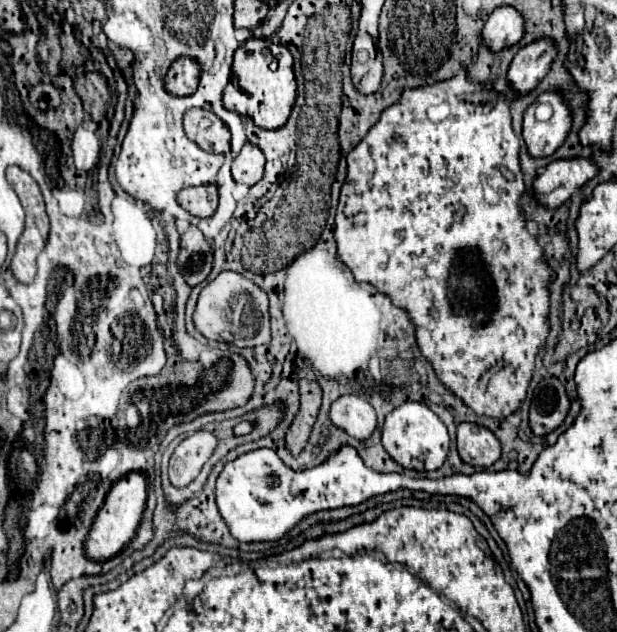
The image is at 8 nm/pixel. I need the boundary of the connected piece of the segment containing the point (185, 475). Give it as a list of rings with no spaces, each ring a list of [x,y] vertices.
[[[196,431],[194,435],[186,437],[170,457],[170,483],[174,487],[186,487],[192,479],[196,479],[202,465],[216,449],[216,443],[216,437],[208,431]]]

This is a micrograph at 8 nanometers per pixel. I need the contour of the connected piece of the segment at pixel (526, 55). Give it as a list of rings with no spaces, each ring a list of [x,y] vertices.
[[[530,43],[518,51],[508,67],[508,83],[520,95],[528,95],[540,79],[544,79],[550,63],[554,61],[554,47],[550,43]]]

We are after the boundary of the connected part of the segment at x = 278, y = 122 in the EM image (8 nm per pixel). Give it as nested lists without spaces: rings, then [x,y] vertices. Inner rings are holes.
[[[250,37],[234,53],[232,77],[226,85],[230,89],[224,89],[224,107],[250,117],[262,129],[280,129],[286,123],[296,99],[292,63],[292,55],[284,45]]]

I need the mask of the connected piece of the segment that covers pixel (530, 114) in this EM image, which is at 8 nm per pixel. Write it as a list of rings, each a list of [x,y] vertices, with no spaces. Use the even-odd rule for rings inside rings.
[[[556,91],[540,95],[524,113],[522,135],[528,153],[536,159],[552,155],[564,143],[570,127],[572,127],[572,117],[568,107],[562,103],[562,95]],[[540,103],[548,103],[552,107],[552,117],[548,121],[538,121],[534,115]]]

